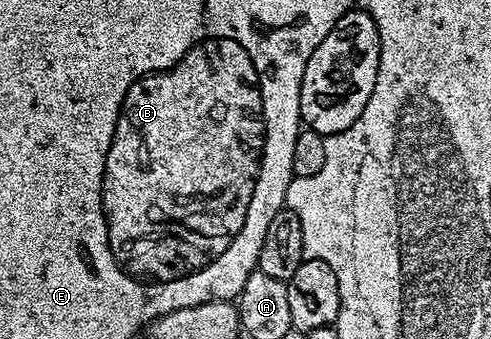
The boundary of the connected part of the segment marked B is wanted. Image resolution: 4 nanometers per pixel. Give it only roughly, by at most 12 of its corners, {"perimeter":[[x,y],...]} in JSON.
{"perimeter":[[235,34],[119,98],[99,218],[143,294],[239,242],[267,98]]}

